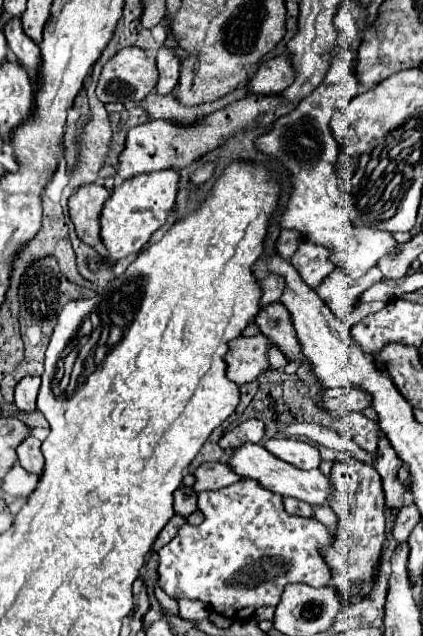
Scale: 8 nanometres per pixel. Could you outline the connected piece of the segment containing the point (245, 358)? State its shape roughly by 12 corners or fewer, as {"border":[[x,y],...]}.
{"border":[[268,339],[228,343],[226,377],[236,385],[268,369]]}

